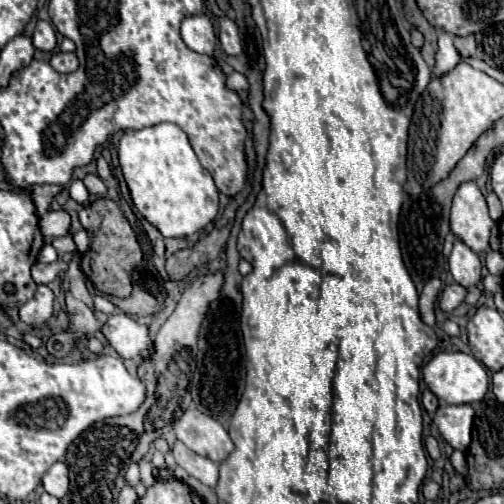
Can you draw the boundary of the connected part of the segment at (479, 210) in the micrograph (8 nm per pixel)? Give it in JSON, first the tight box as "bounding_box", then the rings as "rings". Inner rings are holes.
{"bounding_box":[450,181,494,255],"rings":[[[468,181],[460,185],[452,201],[452,213],[450,213],[452,233],[474,253],[480,255],[488,251],[492,225],[494,221],[488,215],[486,199],[476,187],[476,183]]]}

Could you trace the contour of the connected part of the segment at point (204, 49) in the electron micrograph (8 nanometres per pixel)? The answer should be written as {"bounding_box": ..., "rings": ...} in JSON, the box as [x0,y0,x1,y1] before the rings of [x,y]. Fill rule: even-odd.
{"bounding_box":[182,13,216,55],"rings":[[[196,13],[190,15],[182,21],[182,39],[184,43],[198,53],[212,55],[214,51],[214,41],[216,37],[216,19],[206,15],[206,13]]]}

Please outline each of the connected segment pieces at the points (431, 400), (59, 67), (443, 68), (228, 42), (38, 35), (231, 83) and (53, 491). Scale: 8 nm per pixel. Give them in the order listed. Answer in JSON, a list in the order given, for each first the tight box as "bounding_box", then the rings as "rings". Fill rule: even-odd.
[{"bounding_box":[422,389,440,415],"rings":[[[424,389],[424,393],[422,393],[422,405],[424,405],[424,409],[432,415],[432,413],[438,409],[440,401],[438,401],[438,397],[436,397],[430,389]]]},{"bounding_box":[50,53,78,73],"rings":[[[54,53],[50,59],[50,65],[58,71],[58,73],[72,73],[78,69],[78,59],[74,53]]]},{"bounding_box":[434,31,460,75],"rings":[[[438,31],[438,53],[436,53],[436,69],[434,75],[446,73],[460,61],[460,55],[452,43],[452,35],[446,31]]]},{"bounding_box":[218,17,242,55],"rings":[[[228,17],[218,19],[218,31],[220,31],[220,43],[226,55],[240,55],[242,53],[242,43],[238,37],[238,27],[234,21]]]},{"bounding_box":[32,19,56,51],"rings":[[[38,19],[34,33],[32,33],[32,43],[36,49],[42,51],[54,51],[56,49],[56,31],[52,27],[52,23]]]},{"bounding_box":[228,71,248,97],"rings":[[[234,71],[234,73],[228,75],[228,87],[230,89],[236,89],[240,95],[246,97],[246,93],[248,93],[248,79],[242,73]]]},{"bounding_box":[42,461,68,499],"rings":[[[58,461],[42,477],[42,487],[50,495],[62,499],[68,493],[68,465]]]}]

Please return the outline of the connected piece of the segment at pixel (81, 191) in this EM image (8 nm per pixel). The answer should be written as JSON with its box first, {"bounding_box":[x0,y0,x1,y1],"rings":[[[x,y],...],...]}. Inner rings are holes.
{"bounding_box":[70,181,88,205],"rings":[[[72,181],[70,183],[70,197],[76,203],[80,203],[80,205],[84,205],[88,201],[88,191],[86,191],[86,187],[84,187],[82,181]]]}

